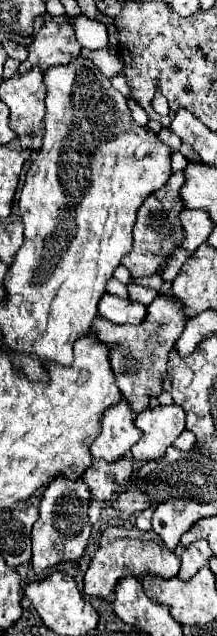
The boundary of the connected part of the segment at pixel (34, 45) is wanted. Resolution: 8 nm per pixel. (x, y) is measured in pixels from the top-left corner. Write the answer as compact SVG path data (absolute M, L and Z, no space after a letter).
M47 20L35 34L29 46L29 58L20 65L19 72L29 72L33 66L45 72L49 66L71 62L79 56L79 52L81 46L75 40L75 30L69 24L57 24L53 20Z

